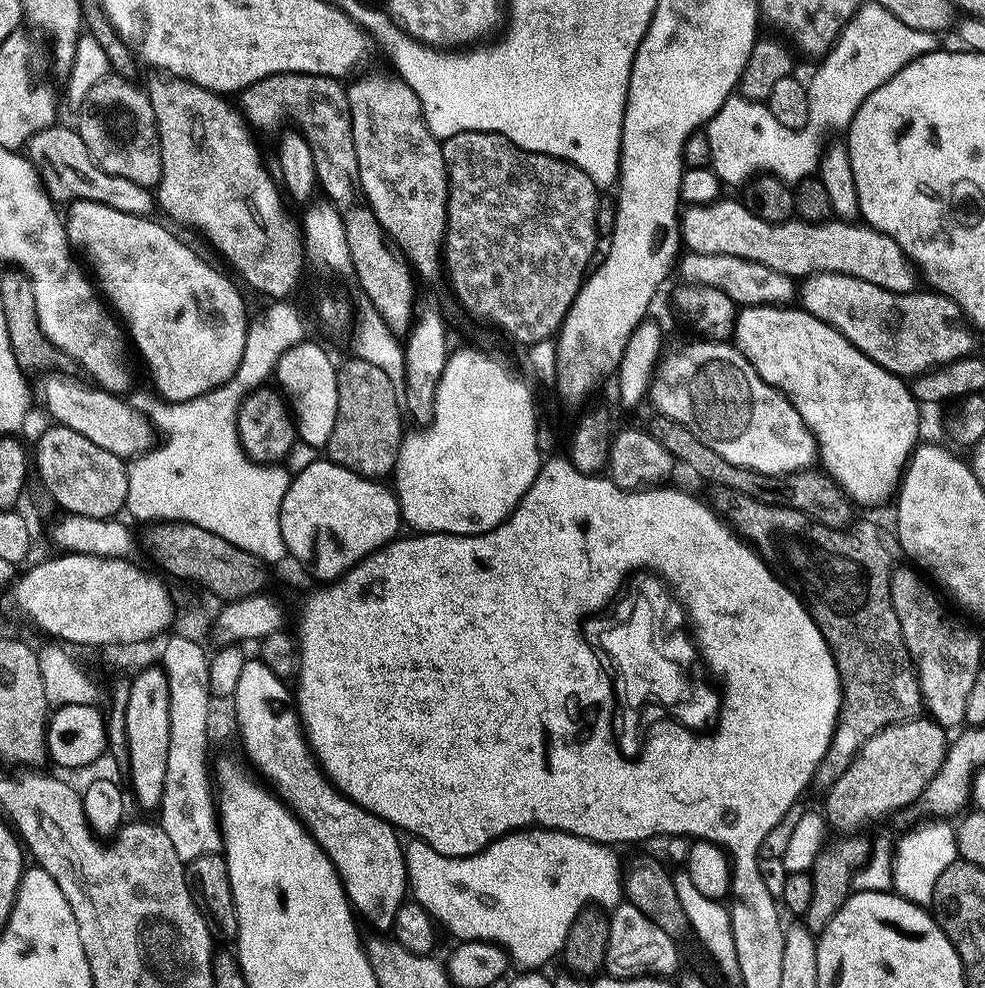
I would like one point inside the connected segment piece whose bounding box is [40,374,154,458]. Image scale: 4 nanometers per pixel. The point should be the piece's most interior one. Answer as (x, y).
(101, 416)

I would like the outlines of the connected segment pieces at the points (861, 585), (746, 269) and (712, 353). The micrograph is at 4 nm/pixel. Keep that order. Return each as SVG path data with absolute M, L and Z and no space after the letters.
M720 490L715 495L715 511L720 514L728 512L727 519L731 527L752 545L778 579L783 580L807 605L807 610L814 618L818 630L822 630L840 671L844 704L840 708L840 720L836 723L836 736L832 739L836 748L830 748L828 753L832 755L832 760L824 760L815 779L824 780L824 784L828 784L828 780L832 780L832 772L842 778L842 774L850 770L854 758L858 758L862 746L866 746L870 738L890 726L917 719L925 711L916 664L906 646L902 622L898 622L898 614L892 605L892 578L898 571L901 563L899 560L902 560L899 539L880 524L856 522L847 530L828 528L798 510L746 498L746 494L733 495L727 490Z
M693 252L685 255L679 261L678 276L679 272L685 285L697 288L713 288L722 294L726 294L737 306L744 308L788 306L798 296L798 284L793 277L778 274L774 270L770 270L768 266L762 266L758 262L750 262L740 258Z
M700 343L704 344L692 344L685 352L676 352L673 356L668 354L661 359L650 393L651 403L656 403L655 411L694 430L694 434L702 438L710 450L716 451L734 466L767 476L809 471L817 463L818 445L802 414L798 414L783 392L772 388L761 378L758 370L754 370L754 366L731 343Z

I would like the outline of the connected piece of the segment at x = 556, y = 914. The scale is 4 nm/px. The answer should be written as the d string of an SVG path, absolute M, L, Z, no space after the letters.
M525 830L513 832L511 836L503 836L500 840L495 840L484 852L479 852L476 856L466 858L450 858L438 854L425 840L413 839L406 848L406 859L408 862L408 882L411 895L415 903L422 905L432 919L436 921L441 929L453 932L460 942L479 942L481 944L494 944L498 948L504 949L508 953L511 963L520 967L520 970L544 970L544 967L552 959L559 957L563 953L570 930L574 922L589 906L595 906L600 910L611 910L621 904L626 896L626 872L620 869L620 860L615 856L613 849L607 844L595 844L589 840L583 840L577 836L571 836L568 832L553 832L551 830Z

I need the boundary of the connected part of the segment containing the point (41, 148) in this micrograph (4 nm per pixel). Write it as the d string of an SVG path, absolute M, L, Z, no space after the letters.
M59 126L47 128L45 132L33 136L31 142L26 145L26 156L39 173L43 188L53 201L89 200L102 206L110 206L122 214L145 218L151 217L152 211L157 211L158 200L153 189L143 188L142 185L130 182L126 178L103 172L94 162L90 150L86 150L86 142L82 142L77 130L66 130Z

